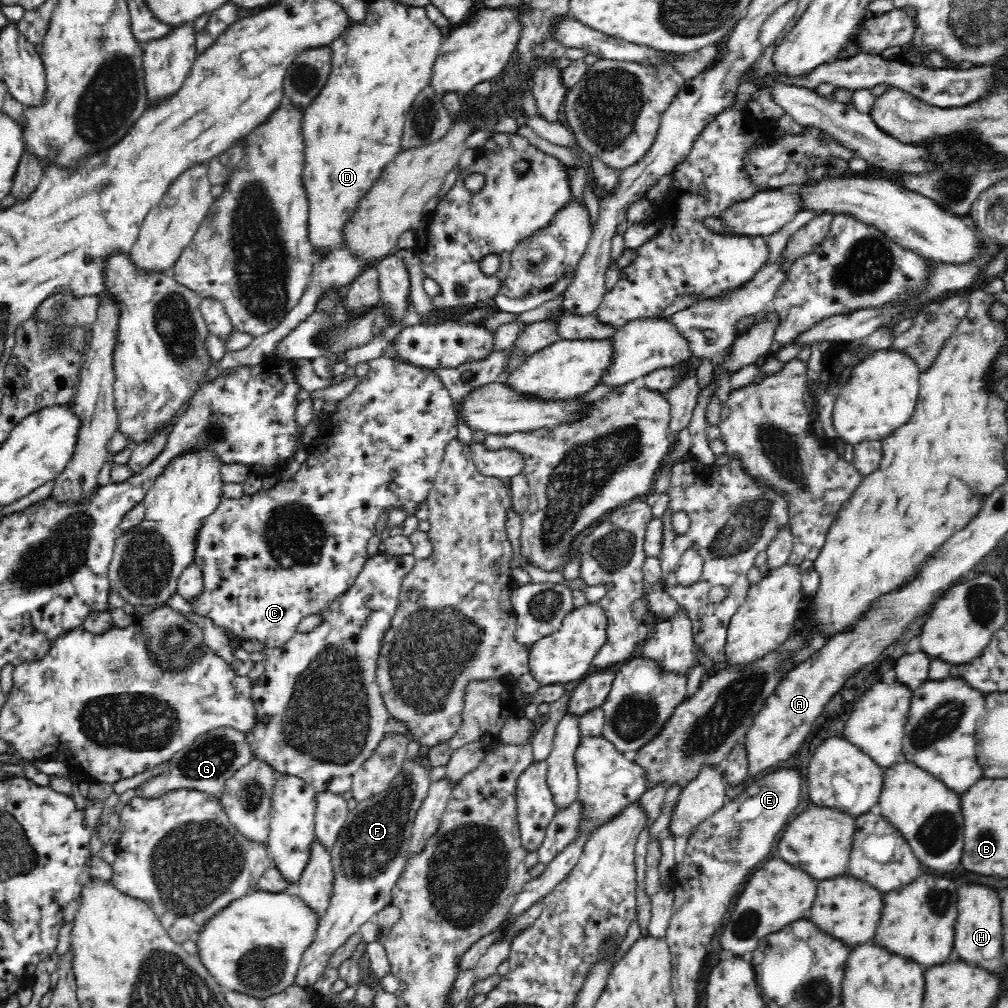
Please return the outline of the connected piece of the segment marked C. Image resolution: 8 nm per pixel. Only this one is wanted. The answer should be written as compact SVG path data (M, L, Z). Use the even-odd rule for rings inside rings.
M380 356L372 358L369 362L368 374L360 380L352 394L338 401L334 414L324 420L316 438L316 446L312 445L308 458L301 463L300 469L286 481L279 480L270 489L260 489L257 493L246 495L246 498L234 499L223 495L220 506L216 512L204 520L199 530L198 548L196 549L196 566L201 568L204 581L204 590L200 597L191 603L194 614L202 615L213 620L218 626L228 628L229 631L247 641L255 638L264 644L267 650L283 646L298 632L300 621L308 615L322 612L331 602L338 600L354 584L356 577L363 569L363 564L368 559L368 540L378 524L379 516L390 512L393 508L404 508L409 516L414 516L421 502L428 499L430 489L436 480L436 472L444 460L448 444L457 439L458 420L456 418L454 403L450 392L445 388L437 371L402 361L400 358Z

